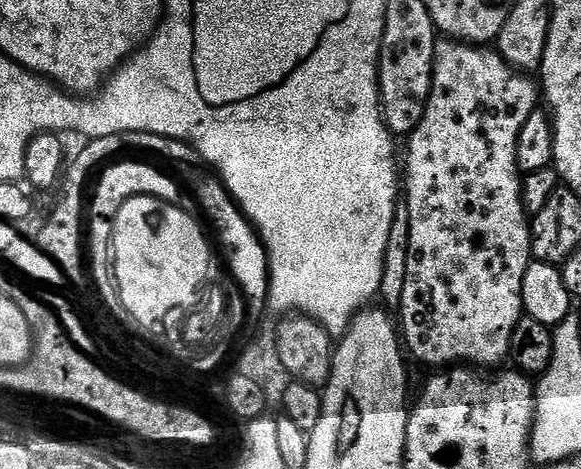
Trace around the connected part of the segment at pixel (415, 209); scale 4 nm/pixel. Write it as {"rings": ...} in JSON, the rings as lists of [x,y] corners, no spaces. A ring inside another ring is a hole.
{"rings":[[[440,41],[436,45],[436,56],[432,62],[432,91],[429,93],[429,101],[426,105],[425,115],[421,119],[421,123],[414,128],[410,134],[408,143],[408,200],[406,206],[409,211],[409,259],[406,261],[406,281],[405,289],[402,290],[401,305],[398,310],[398,323],[402,328],[402,343],[406,348],[407,354],[412,355],[420,363],[432,367],[428,369],[447,369],[453,365],[471,365],[476,369],[496,369],[501,366],[503,359],[509,358],[512,349],[512,338],[514,337],[514,329],[518,325],[518,321],[524,315],[524,306],[522,305],[522,277],[526,277],[526,269],[528,264],[533,262],[532,257],[532,229],[530,226],[530,217],[524,211],[522,205],[522,189],[520,188],[520,180],[522,172],[518,165],[518,133],[522,133],[522,125],[526,125],[526,117],[530,117],[530,113],[538,110],[538,83],[535,78],[529,77],[525,72],[516,70],[502,58],[499,51],[489,49],[484,45],[473,45],[471,43],[462,43],[459,41]]]}

